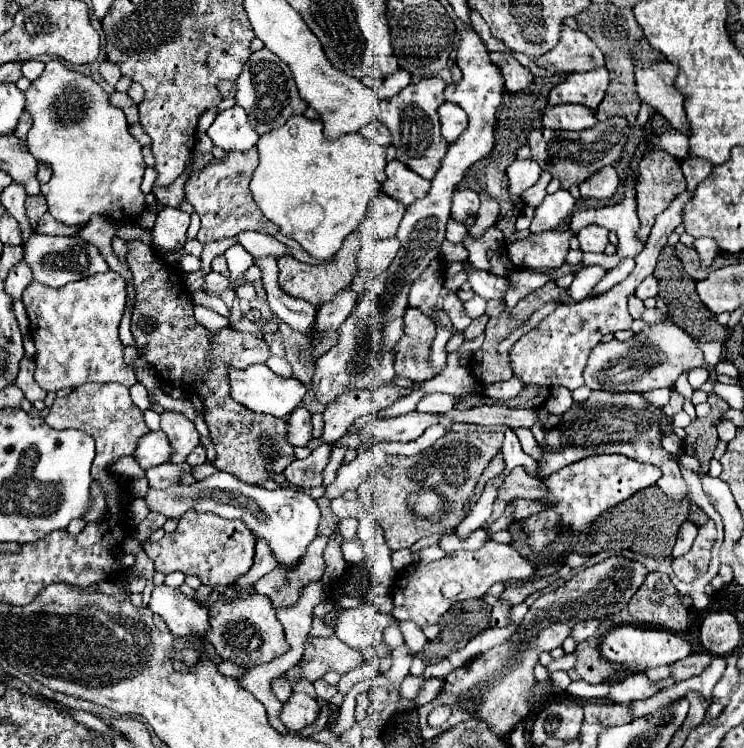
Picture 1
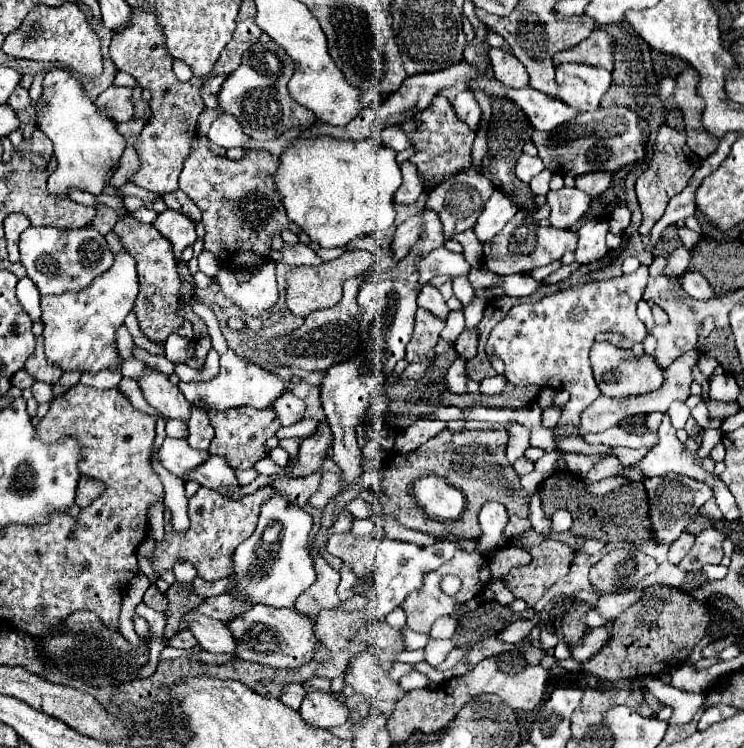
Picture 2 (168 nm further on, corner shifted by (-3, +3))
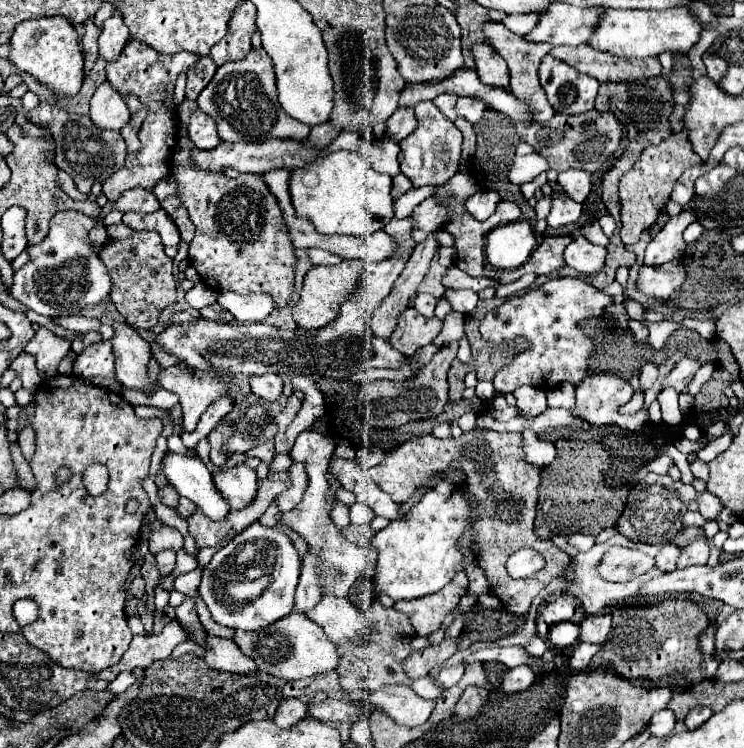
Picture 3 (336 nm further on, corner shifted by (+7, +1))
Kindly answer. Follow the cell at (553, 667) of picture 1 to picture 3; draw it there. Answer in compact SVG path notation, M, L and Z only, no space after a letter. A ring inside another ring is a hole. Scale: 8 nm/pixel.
M610 615L586 617L580 623L580 637L578 639L582 643L590 643L590 645L604 645L604 641L610 633L610 623L612 623Z

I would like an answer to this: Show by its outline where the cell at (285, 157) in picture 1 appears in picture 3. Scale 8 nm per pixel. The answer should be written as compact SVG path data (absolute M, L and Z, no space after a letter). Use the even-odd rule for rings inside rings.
M334 151L302 169L294 169L288 191L296 217L310 219L318 233L366 237L380 231L394 217L390 187L392 177L374 171L362 153Z

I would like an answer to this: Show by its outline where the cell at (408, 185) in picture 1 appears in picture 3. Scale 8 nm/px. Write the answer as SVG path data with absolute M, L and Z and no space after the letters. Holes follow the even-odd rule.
M398 173L396 177L394 177L394 185L392 185L392 197L394 199L398 199L398 197L402 197L408 189L412 187L412 183L410 183L410 179L408 177L404 177L402 173Z

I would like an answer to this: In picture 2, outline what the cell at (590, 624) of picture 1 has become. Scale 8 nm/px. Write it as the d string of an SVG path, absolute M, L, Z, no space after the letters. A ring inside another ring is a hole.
M632 589L626 593L614 593L614 595L602 595L598 601L598 611L608 619L614 621L626 607L636 603L642 597L644 589Z

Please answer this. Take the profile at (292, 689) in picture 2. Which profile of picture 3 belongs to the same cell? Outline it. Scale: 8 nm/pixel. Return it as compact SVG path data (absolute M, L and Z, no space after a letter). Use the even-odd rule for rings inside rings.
M282 699L274 715L274 721L280 727L292 727L304 717L306 717L306 703L302 703L300 699Z

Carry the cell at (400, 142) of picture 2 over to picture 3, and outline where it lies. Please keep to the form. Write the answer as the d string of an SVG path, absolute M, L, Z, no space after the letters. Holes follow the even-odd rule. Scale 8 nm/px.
M398 109L388 121L386 121L386 133L382 139L400 143L404 141L408 135L412 135L416 129L416 117L414 117L414 109Z

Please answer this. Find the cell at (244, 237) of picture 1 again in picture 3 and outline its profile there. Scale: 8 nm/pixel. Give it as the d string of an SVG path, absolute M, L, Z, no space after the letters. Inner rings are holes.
M308 249L308 259L312 261L312 265L336 265L342 261L338 255L320 249Z

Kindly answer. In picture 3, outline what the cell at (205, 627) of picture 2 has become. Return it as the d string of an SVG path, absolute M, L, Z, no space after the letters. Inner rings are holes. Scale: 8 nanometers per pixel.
M206 635L202 649L204 661L212 669L230 673L256 673L256 665L252 665L252 659L246 659L232 639Z

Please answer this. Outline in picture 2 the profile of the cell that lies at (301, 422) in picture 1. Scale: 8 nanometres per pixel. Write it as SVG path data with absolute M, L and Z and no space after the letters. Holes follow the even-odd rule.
M286 391L286 393L282 393L282 397L278 397L278 401L274 401L272 409L278 413L282 425L294 425L294 423L302 421L306 405L302 399L298 399L290 391Z

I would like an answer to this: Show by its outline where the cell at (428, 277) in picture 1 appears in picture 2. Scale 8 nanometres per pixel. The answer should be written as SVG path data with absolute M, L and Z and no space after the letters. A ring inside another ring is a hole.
M428 283L422 287L422 291L420 291L420 295L418 295L418 307L428 309L430 313L434 313L434 315L440 317L440 319L446 319L448 313L450 313L450 309L448 309L448 305L444 303L440 291L438 291L436 287L428 285Z

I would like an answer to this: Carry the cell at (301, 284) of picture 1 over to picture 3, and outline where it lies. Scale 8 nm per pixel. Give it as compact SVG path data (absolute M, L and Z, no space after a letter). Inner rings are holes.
M344 259L338 265L330 265L330 267L324 267L324 265L312 267L304 277L300 301L292 309L292 317L298 323L298 327L320 329L326 323L330 323L336 317L340 299L346 299L356 289L356 283L358 283L362 271L364 271L364 263L360 263L360 259Z

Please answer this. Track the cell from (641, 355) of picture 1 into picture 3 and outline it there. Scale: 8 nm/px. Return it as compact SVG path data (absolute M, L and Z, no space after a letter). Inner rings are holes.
M618 373L590 375L588 379L584 379L584 383L580 383L580 387L576 387L574 415L584 417L592 425L610 425L610 423L614 423L618 419L618 407L628 403L632 393L634 393L634 389L630 387L630 383L624 377L620 377Z

